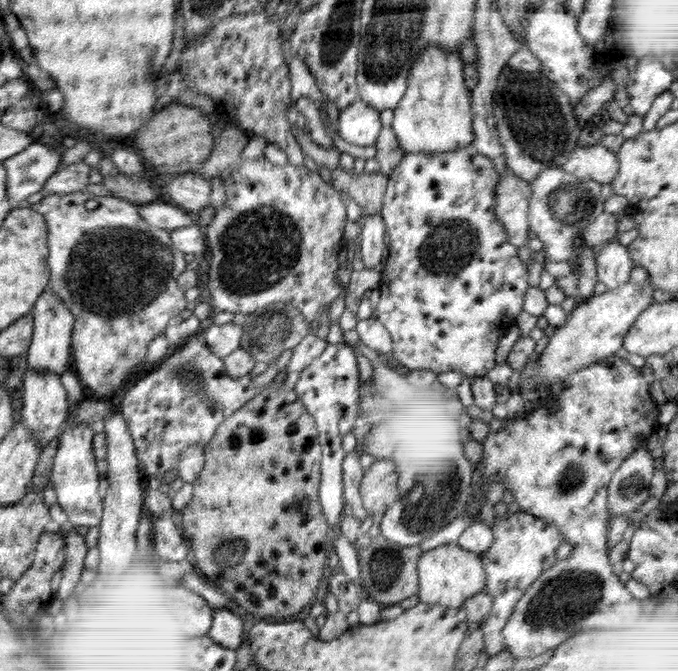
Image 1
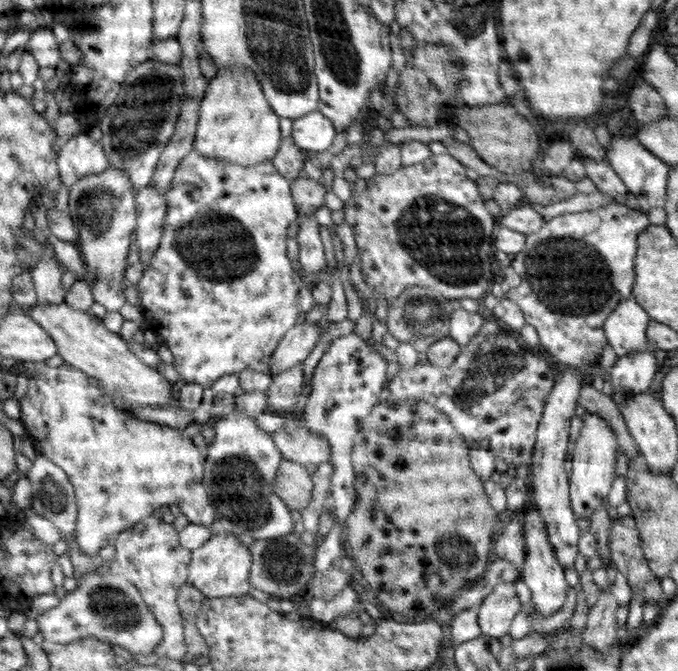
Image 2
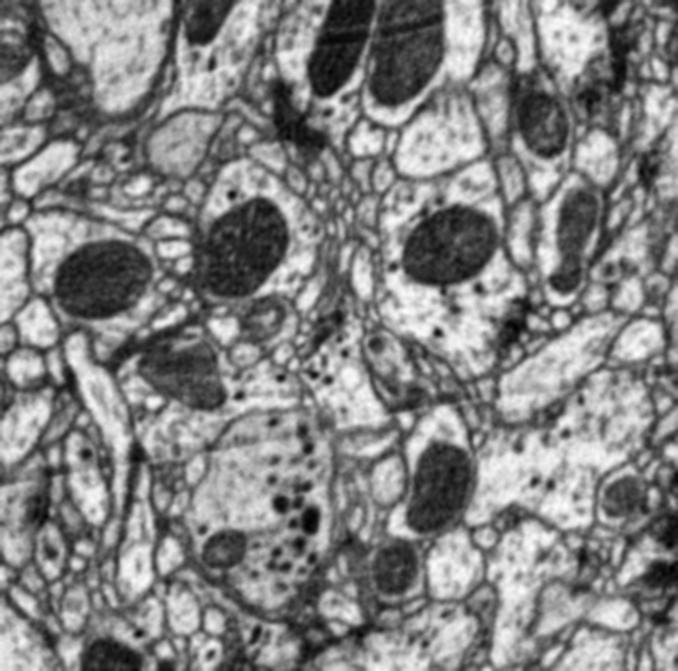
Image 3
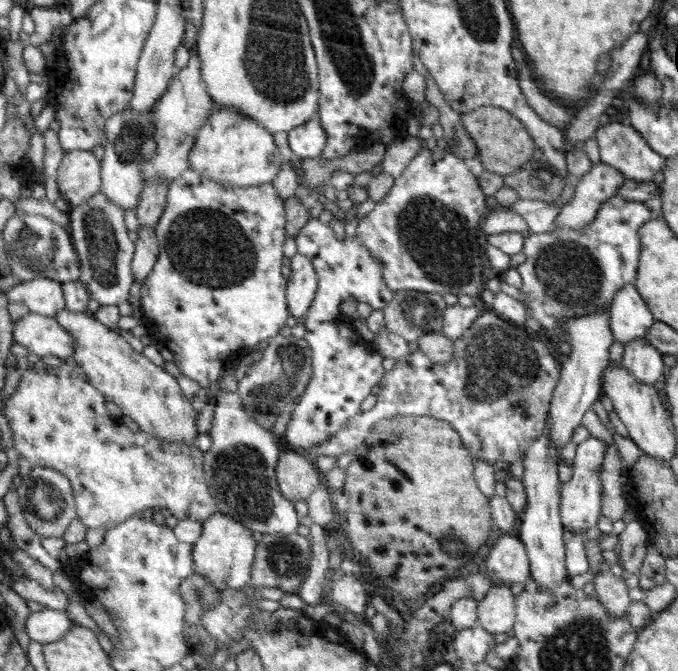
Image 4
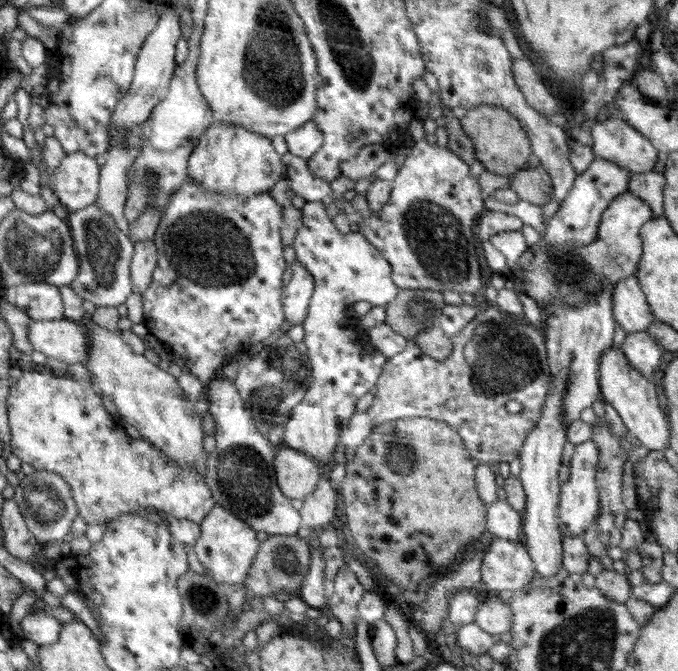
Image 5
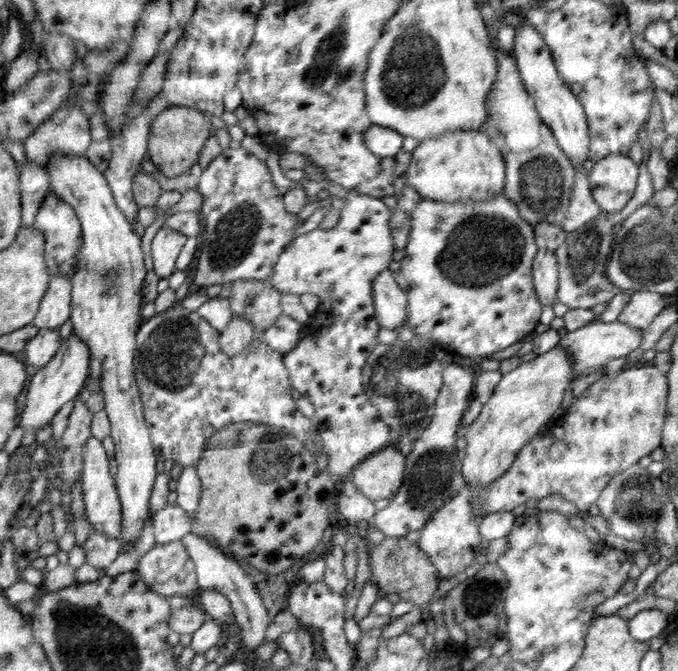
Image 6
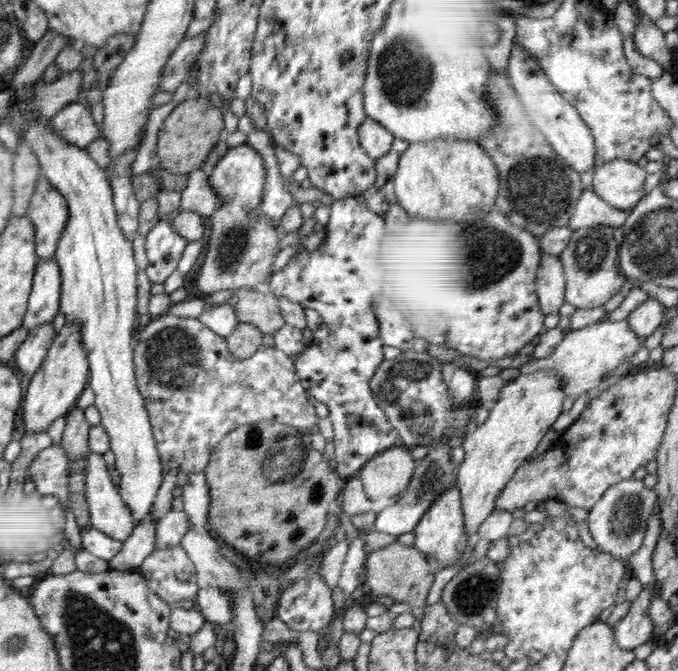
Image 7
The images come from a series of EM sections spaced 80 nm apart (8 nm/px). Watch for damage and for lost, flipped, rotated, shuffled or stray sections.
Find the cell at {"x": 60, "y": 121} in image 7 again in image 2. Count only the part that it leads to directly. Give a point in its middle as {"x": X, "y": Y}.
{"x": 643, "y": 176}

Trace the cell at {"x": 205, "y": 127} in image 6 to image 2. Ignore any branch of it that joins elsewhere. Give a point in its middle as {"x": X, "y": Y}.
{"x": 506, "y": 142}

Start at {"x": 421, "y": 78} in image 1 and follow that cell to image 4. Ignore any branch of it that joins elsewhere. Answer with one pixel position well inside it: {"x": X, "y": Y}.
{"x": 230, "y": 149}

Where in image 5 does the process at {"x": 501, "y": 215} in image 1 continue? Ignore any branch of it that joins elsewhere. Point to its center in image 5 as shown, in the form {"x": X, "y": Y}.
{"x": 143, "y": 260}

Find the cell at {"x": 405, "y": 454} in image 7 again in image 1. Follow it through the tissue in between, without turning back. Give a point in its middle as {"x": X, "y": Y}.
{"x": 379, "y": 487}

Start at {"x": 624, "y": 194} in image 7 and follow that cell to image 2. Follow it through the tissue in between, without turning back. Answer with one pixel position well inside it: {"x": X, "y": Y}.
{"x": 80, "y": 157}

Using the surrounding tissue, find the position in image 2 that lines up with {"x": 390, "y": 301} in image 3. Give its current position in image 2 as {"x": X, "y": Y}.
{"x": 280, "y": 299}

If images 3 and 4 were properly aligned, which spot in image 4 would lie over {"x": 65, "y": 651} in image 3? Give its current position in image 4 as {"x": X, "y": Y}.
{"x": 621, "y": 647}

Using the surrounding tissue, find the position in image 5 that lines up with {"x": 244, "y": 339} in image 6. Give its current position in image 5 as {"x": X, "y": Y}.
{"x": 424, "y": 341}

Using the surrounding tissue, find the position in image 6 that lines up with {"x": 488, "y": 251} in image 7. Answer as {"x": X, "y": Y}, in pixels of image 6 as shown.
{"x": 494, "y": 245}

